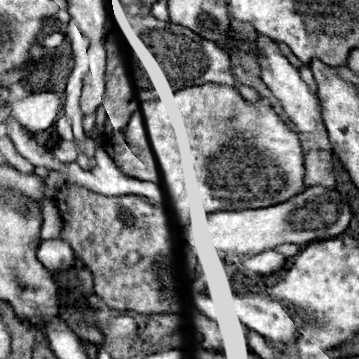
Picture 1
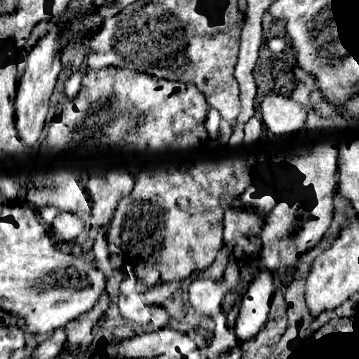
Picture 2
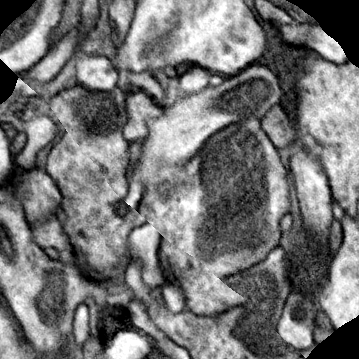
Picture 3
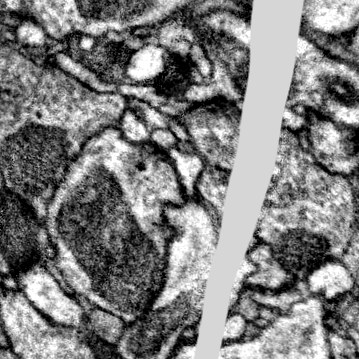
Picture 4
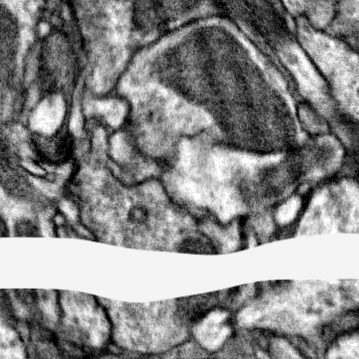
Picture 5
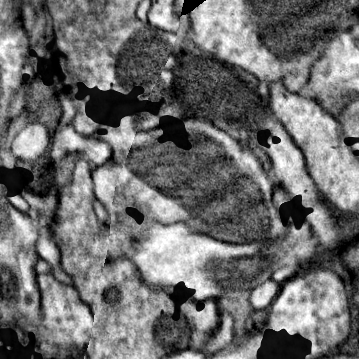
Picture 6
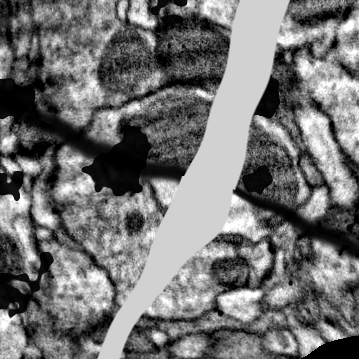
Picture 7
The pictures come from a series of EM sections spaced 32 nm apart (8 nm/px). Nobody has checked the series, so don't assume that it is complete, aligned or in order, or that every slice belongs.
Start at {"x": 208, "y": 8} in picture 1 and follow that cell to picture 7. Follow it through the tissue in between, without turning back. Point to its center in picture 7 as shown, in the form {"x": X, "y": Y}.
{"x": 139, "y": 13}

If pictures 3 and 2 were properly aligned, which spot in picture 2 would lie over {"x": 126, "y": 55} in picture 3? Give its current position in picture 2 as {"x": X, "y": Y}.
{"x": 101, "y": 296}

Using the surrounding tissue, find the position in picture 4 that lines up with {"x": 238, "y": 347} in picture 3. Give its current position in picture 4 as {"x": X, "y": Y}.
{"x": 51, "y": 120}

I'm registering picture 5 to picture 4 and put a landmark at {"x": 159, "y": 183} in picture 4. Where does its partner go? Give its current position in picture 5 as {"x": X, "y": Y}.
{"x": 160, "y": 136}

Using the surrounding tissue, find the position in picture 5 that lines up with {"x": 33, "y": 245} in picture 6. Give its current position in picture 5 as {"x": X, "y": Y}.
{"x": 52, "y": 201}

